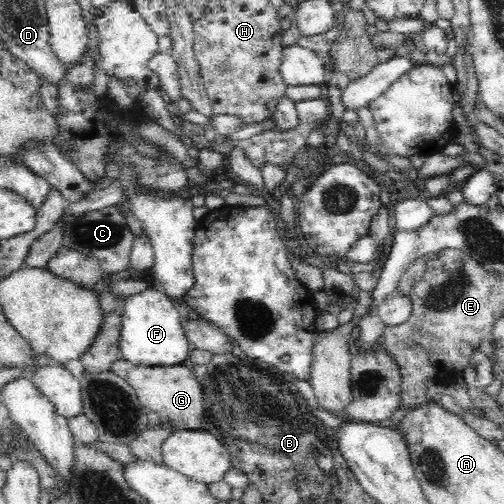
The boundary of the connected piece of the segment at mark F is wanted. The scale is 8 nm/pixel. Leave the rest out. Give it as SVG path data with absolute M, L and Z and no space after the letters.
M157 285L127 296L123 300L121 328L117 348L121 358L130 364L150 368L182 365L188 362L190 350L182 323L180 312L166 296L166 292Z

